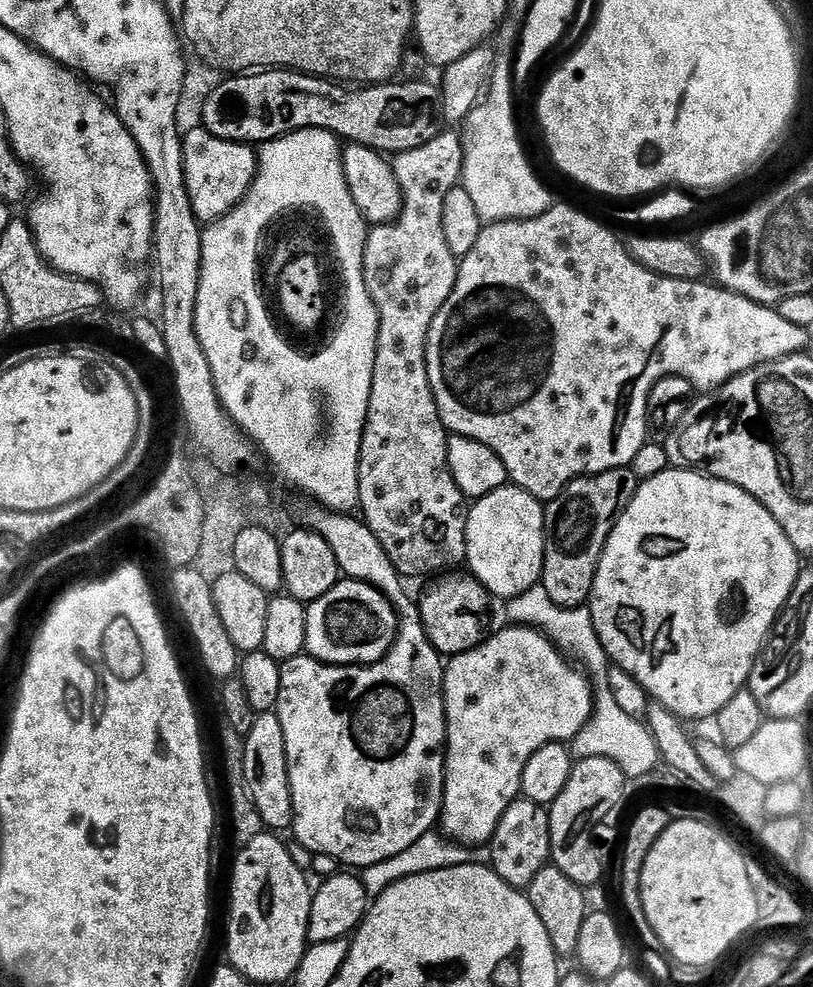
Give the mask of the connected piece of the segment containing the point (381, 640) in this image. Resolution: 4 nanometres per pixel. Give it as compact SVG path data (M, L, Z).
M347 578L341 579L340 583L334 585L326 594L322 594L322 598L313 600L307 605L308 617L306 618L306 652L307 655L313 656L316 660L323 660L325 664L338 664L341 666L359 666L361 664L373 664L378 662L387 652L392 649L392 644L396 640L396 629L398 627L398 617L396 609L392 607L392 603L384 595L380 593L379 588L374 588L370 584L363 584L357 580Z

